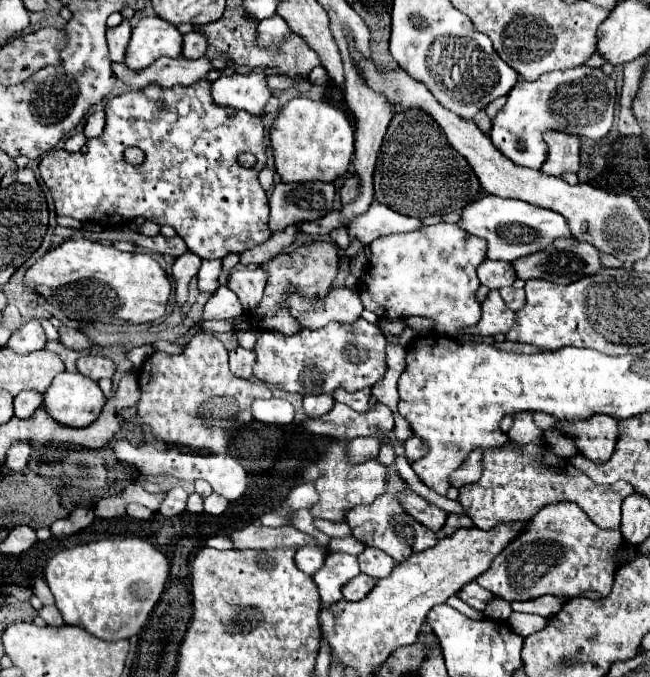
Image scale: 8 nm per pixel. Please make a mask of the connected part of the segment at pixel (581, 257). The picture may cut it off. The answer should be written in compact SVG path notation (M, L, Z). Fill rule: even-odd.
M574 237L554 239L544 251L520 257L512 265L516 269L516 277L522 279L522 281L528 281L528 279L546 279L546 281L560 283L560 285L578 281L580 277L590 275L590 273L598 273L598 269L602 269L598 249L594 249L594 245L590 245L590 243L578 241Z

